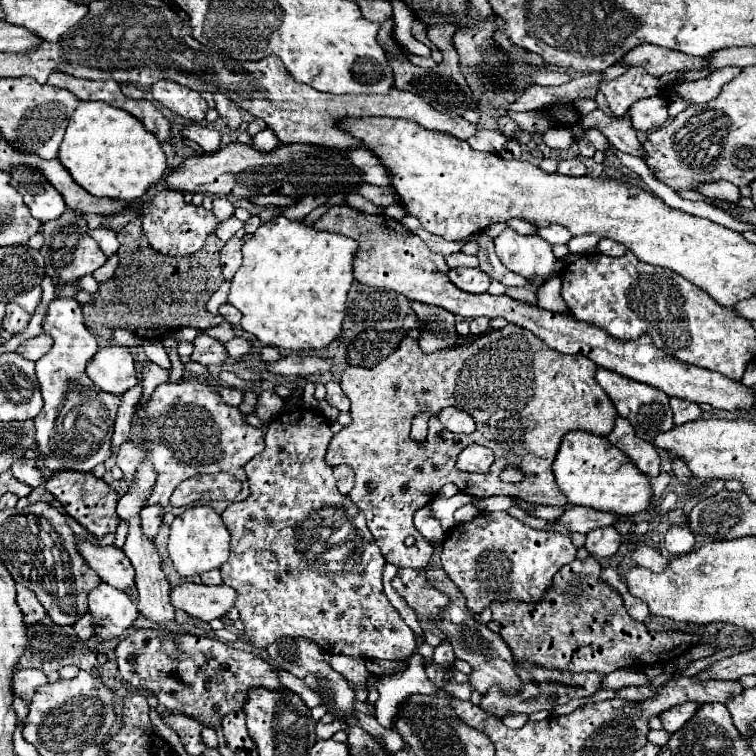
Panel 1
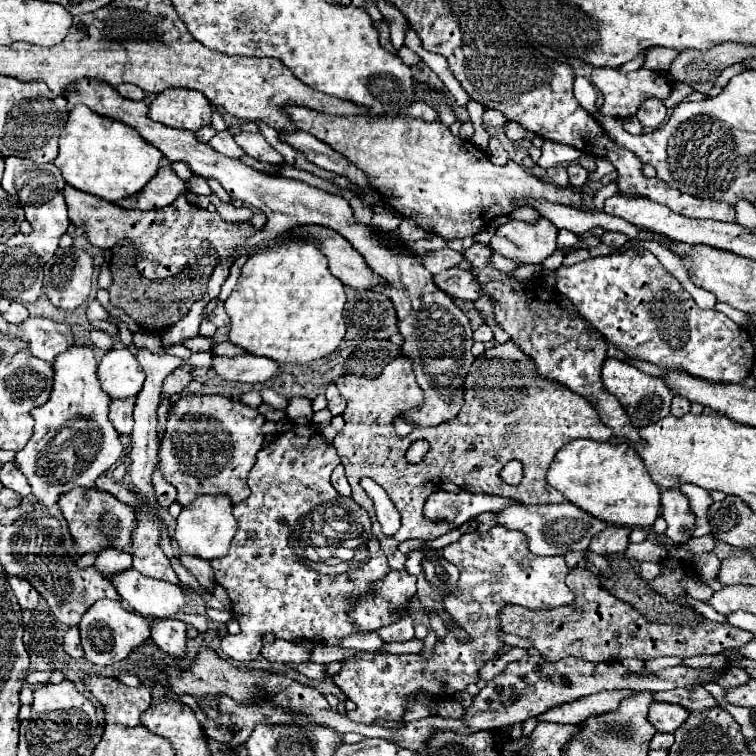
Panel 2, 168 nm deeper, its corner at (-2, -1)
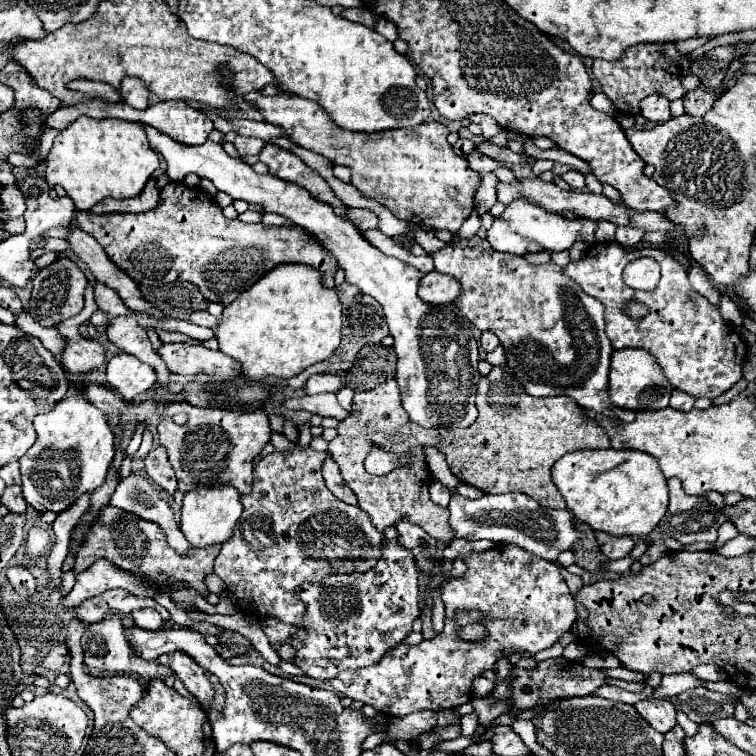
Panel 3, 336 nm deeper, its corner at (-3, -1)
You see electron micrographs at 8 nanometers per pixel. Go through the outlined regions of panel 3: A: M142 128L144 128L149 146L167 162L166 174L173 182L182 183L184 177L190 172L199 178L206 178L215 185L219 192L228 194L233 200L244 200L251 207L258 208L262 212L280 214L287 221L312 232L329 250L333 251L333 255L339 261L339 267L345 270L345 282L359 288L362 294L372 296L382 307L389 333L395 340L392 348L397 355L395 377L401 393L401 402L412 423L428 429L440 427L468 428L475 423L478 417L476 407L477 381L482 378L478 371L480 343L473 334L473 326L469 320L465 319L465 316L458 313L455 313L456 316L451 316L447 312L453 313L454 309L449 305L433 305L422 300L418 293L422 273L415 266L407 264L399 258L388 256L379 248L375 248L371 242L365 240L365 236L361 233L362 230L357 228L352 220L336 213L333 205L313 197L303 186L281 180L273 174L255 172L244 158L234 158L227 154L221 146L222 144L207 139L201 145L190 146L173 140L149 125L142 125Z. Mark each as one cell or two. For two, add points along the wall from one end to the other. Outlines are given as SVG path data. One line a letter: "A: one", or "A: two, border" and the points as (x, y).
A: one

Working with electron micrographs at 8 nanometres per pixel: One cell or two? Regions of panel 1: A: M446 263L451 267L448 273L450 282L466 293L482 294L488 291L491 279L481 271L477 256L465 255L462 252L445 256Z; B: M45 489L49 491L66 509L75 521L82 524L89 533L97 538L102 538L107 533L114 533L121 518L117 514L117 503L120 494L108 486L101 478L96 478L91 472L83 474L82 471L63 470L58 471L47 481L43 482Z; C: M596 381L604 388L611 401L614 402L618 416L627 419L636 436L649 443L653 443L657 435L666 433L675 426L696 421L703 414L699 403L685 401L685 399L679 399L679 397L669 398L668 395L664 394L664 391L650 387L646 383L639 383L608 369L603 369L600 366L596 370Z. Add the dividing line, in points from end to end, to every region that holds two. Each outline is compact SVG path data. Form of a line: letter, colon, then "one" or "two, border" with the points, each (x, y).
A: two, border (451, 268), (461, 265), (478, 268)
B: one
C: two, border (669, 398), (668, 404), (672, 411), (672, 420), (675, 425)

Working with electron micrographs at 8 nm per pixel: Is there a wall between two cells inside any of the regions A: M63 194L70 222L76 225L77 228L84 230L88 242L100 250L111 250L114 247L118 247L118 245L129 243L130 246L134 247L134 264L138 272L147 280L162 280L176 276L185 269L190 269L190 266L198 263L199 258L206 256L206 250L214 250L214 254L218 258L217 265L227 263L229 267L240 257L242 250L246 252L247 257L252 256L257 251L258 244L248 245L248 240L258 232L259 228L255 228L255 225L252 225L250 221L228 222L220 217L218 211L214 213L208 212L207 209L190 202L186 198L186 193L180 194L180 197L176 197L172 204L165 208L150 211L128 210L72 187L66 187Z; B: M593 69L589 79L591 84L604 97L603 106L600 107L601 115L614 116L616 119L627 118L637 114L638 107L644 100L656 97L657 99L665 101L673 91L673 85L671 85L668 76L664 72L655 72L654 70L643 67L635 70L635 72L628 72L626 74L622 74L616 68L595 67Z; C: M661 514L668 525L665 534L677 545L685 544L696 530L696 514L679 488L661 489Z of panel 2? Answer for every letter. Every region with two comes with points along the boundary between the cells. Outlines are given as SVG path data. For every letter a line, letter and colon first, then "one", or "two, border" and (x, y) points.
A: one
B: one
C: one

